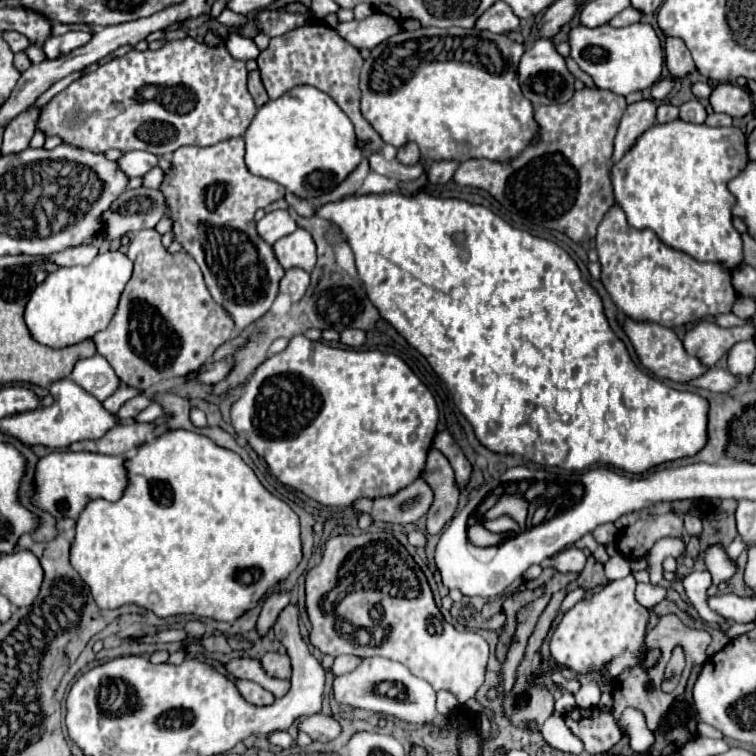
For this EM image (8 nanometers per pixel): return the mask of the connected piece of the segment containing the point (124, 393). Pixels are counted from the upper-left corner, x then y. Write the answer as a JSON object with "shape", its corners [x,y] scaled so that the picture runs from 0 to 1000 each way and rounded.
{"shape":[[[163,511],[163,513],[157,513],[149,524],[144,524],[139,532],[136,532],[136,537],[144,542],[144,545],[155,545],[168,529],[173,529],[173,526],[179,526],[179,524],[184,524],[184,521],[189,521],[187,516],[179,516],[179,513],[173,513],[173,511]]]}

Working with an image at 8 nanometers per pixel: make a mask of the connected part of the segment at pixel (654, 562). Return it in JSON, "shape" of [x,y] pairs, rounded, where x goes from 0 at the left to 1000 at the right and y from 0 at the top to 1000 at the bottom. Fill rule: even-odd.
{"shape":[[[877,712],[872,714],[858,730],[856,730],[856,743],[858,743],[858,762],[861,772],[872,772],[877,767],[877,751],[874,743],[882,735],[901,735],[906,728],[906,720],[901,712]]]}

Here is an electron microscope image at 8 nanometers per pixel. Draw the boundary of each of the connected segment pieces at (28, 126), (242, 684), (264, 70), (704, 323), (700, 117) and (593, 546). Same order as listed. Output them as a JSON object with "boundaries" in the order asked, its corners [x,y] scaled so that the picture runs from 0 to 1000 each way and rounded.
{"boundaries":[[[[38,140],[30,151],[25,151],[25,156],[17,156],[4,175],[1,204],[20,204],[33,198],[46,177],[49,161],[52,161],[52,143],[46,140]]],[[[313,899],[313,913],[319,915],[319,921],[337,931],[337,934],[356,934],[364,929],[364,921],[358,915],[353,915],[351,910],[345,910],[343,905],[337,902],[329,902],[329,899]]],[[[411,29],[411,34],[390,37],[374,48],[358,50],[358,58],[353,66],[348,66],[340,77],[345,103],[351,111],[351,119],[358,132],[374,127],[380,119],[390,114],[417,114],[425,122],[435,124],[448,143],[462,153],[462,159],[470,167],[472,185],[478,185],[483,193],[509,193],[504,180],[493,172],[493,167],[478,153],[475,132],[475,93],[480,87],[480,77],[472,63],[459,58],[454,50],[443,45],[440,37],[435,37],[427,29]]],[[[925,423],[919,434],[909,437],[903,458],[914,471],[922,471],[930,481],[946,484],[946,479],[975,452],[996,450],[999,434],[993,429],[954,434],[940,423]]],[[[914,132],[898,140],[898,159],[903,161],[917,161],[917,164],[930,164],[935,156],[933,140],[925,132]]],[[[774,706],[771,712],[766,712],[766,717],[761,717],[761,725],[766,725],[766,728],[779,728],[782,733],[792,733],[792,743],[795,743],[795,746],[800,746],[800,743],[806,741],[806,735],[803,735],[803,730],[800,730],[800,722],[790,720],[782,706]]]]}

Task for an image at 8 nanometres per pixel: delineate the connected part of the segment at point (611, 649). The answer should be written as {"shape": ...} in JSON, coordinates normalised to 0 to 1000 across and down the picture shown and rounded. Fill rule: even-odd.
{"shape":[[[832,759],[824,767],[813,767],[806,770],[800,778],[795,778],[792,783],[779,786],[776,791],[771,791],[769,796],[763,796],[755,807],[750,807],[745,812],[745,817],[739,820],[739,825],[734,828],[731,839],[729,839],[729,868],[734,876],[750,881],[753,886],[763,889],[763,892],[774,892],[774,889],[792,889],[800,886],[800,905],[798,905],[798,915],[808,913],[811,899],[827,886],[835,884],[845,876],[845,862],[851,860],[851,839],[853,839],[853,828],[858,820],[858,807],[851,804],[848,799],[840,796],[840,765]]]}

